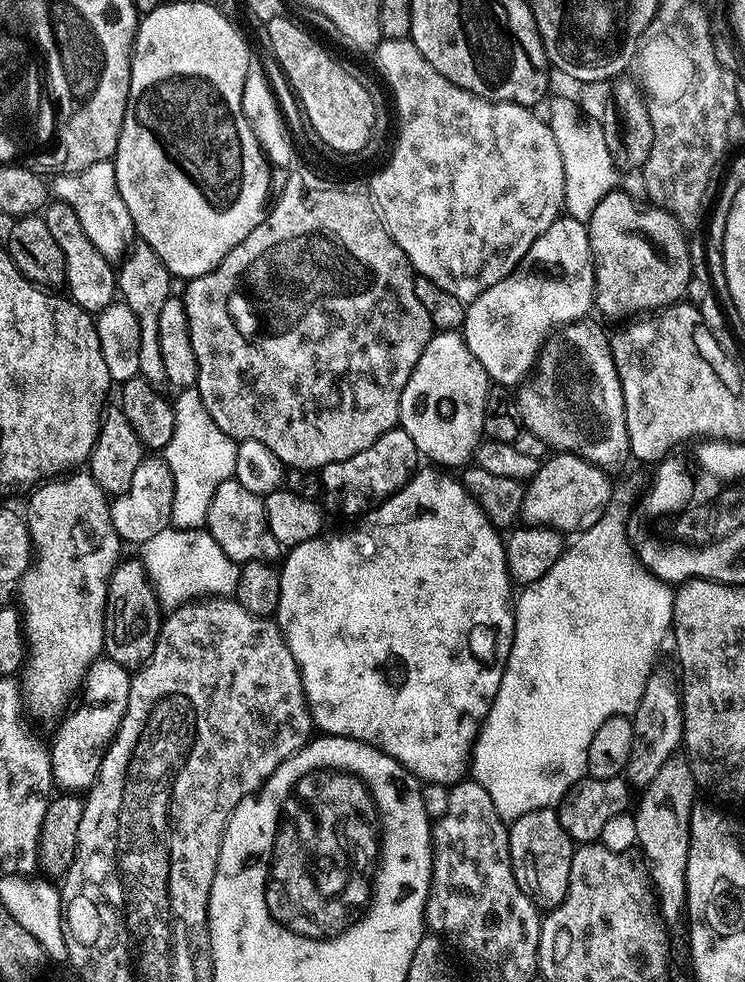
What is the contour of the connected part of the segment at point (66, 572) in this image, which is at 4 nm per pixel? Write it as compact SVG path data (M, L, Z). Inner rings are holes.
M87 470L64 474L52 484L52 487L41 483L27 497L26 506L28 506L26 519L34 559L26 574L18 582L18 589L20 588L18 608L22 613L27 656L22 664L22 673L24 672L22 692L27 703L28 700L32 703L32 712L38 719L56 722L65 715L69 707L68 699L74 696L89 666L101 659L104 650L106 594L112 571L122 559L120 553L122 541L114 530L109 493L104 492L102 486L98 486L92 473Z

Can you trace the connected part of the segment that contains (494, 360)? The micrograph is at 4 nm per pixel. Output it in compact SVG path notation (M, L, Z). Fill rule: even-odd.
M561 214L552 223L550 230L546 230L546 234L542 234L534 242L534 246L530 246L513 275L507 276L502 282L494 282L490 290L478 294L478 298L467 305L462 335L466 346L470 346L470 354L474 354L478 362L482 362L489 381L500 386L516 386L535 369L540 350L551 337L548 335L552 331L553 335L565 324L585 319L589 315L588 311L593 311L595 298L596 279L587 223Z

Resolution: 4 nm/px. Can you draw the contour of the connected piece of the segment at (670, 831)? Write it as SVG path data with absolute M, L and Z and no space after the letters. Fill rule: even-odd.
M680 754L673 755L639 795L640 805L634 808L638 826L636 843L648 866L658 911L665 921L671 922L679 916L681 919L686 912L690 818L692 807L698 800L696 779L692 777L687 759Z

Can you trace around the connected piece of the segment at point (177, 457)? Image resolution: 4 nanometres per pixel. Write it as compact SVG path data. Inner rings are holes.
M182 388L175 393L174 407L177 414L174 426L174 438L162 450L162 459L168 463L170 474L174 478L174 506L172 507L171 527L182 530L203 529L210 514L210 501L214 490L222 482L236 475L236 446L233 440L210 418L199 396L192 400L192 388Z

